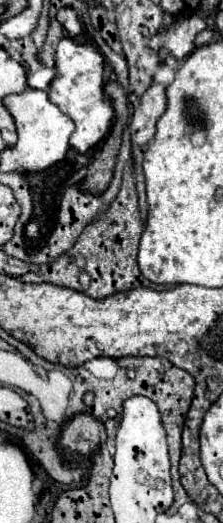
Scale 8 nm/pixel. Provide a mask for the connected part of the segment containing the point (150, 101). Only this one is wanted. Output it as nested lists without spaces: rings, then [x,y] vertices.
[[[151,83],[143,93],[139,107],[135,107],[131,117],[131,143],[147,145],[155,137],[155,123],[167,109],[167,95],[163,83]]]

